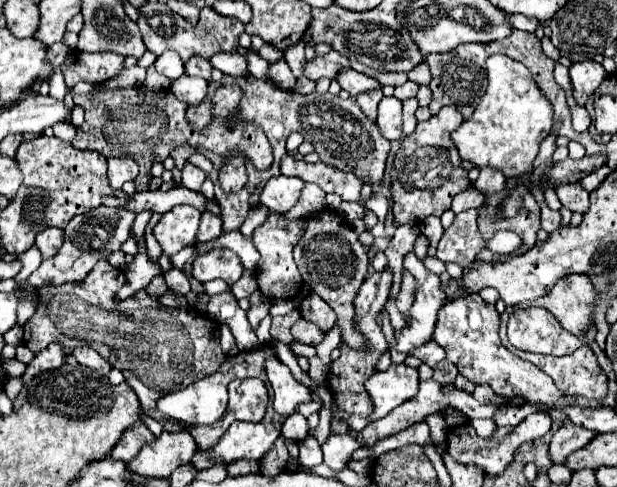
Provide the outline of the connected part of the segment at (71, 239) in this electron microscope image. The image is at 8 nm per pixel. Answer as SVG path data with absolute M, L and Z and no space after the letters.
M100 206L98 210L72 218L72 222L64 228L64 234L66 234L64 246L58 250L58 254L44 260L40 268L30 274L28 284L32 288L42 288L42 286L60 286L66 282L86 280L86 276L96 266L96 262L108 260L114 252L122 250L122 244L132 236L134 218L136 214L130 214L128 210L108 208L108 206Z

